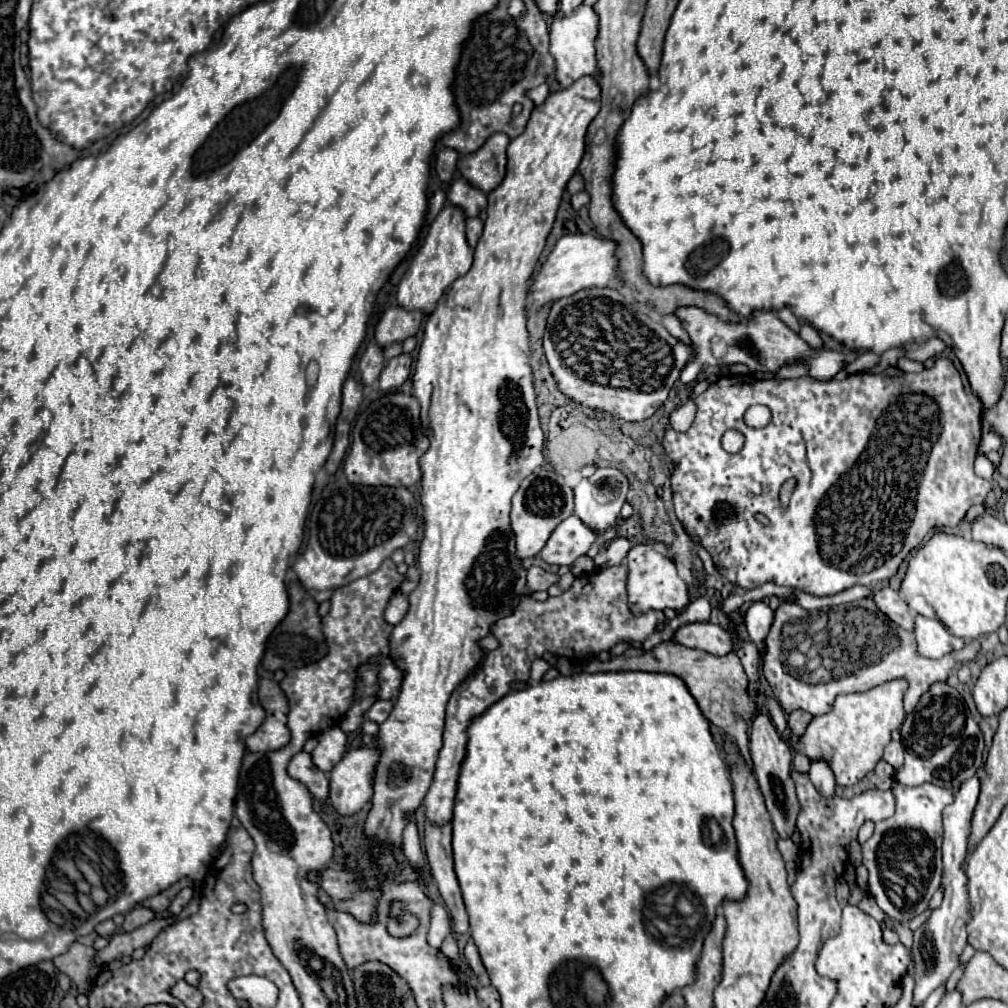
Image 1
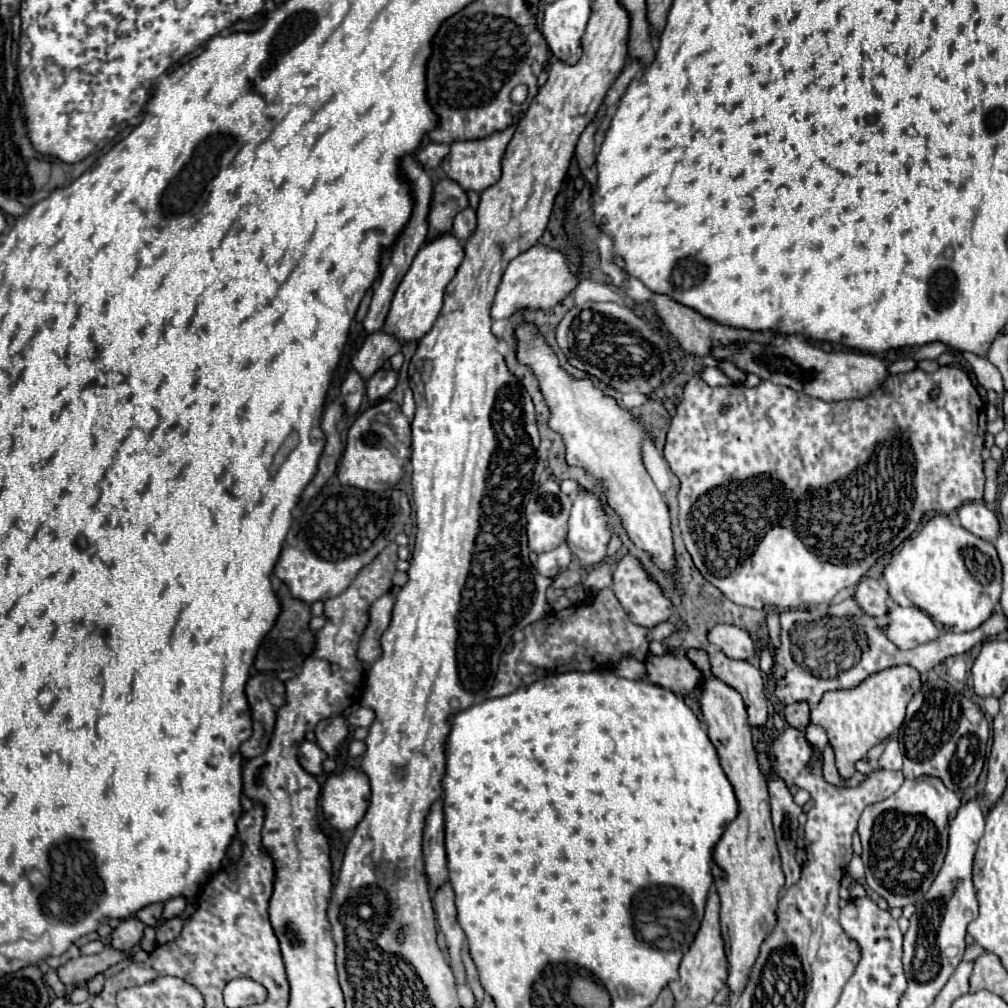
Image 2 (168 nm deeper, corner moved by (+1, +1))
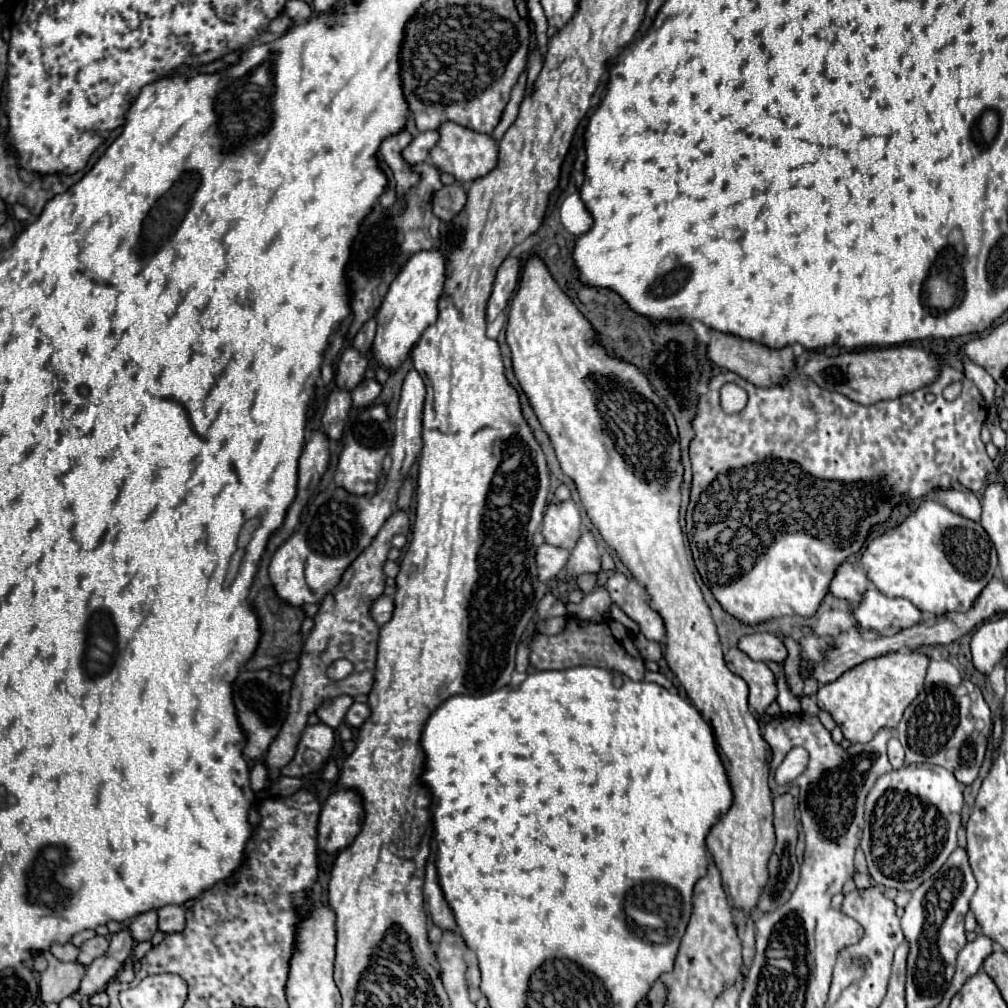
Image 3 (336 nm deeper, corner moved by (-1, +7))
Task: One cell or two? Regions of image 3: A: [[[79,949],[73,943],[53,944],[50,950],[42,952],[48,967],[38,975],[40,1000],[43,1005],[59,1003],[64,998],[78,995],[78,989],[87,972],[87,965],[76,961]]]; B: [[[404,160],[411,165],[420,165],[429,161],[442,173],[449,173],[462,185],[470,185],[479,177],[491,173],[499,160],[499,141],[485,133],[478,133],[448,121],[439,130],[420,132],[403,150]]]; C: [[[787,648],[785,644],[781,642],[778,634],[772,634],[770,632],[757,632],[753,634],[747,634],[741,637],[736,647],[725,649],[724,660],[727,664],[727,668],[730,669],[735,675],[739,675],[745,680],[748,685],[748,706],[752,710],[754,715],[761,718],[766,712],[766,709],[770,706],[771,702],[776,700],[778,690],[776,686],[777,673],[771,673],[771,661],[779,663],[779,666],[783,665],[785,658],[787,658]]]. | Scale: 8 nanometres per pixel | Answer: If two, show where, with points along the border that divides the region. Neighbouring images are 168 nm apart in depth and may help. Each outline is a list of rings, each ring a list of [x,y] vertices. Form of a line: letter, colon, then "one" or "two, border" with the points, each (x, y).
A: two, border (49, 952), (59, 960), (75, 960)
B: two, border (438, 130), (439, 138), (428, 152), (429, 160)
C: two, border (736, 645), (751, 658), (769, 663)

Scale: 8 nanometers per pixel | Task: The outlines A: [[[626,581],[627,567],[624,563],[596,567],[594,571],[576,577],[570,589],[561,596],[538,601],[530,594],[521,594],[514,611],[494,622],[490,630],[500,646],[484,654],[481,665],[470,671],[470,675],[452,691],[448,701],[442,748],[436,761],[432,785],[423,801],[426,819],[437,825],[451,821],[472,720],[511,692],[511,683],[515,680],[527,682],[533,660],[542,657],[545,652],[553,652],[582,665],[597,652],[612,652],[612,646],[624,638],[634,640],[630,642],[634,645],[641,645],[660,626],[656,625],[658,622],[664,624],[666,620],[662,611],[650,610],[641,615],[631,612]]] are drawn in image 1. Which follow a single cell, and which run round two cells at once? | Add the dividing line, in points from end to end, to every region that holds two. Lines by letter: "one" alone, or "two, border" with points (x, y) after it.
A: one

